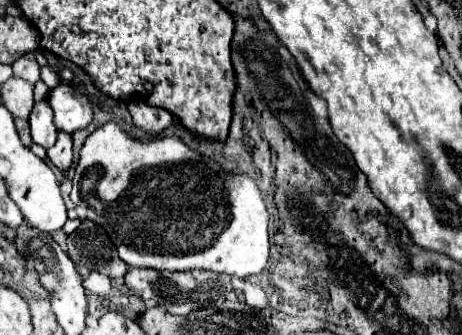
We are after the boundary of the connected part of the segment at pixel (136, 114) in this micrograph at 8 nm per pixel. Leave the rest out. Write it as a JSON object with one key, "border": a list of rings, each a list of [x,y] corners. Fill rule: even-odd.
{"border":[[[134,101],[128,103],[128,111],[134,119],[134,125],[150,135],[158,135],[164,129],[168,129],[172,125],[172,115],[164,109],[156,109],[146,105],[144,101]]]}

